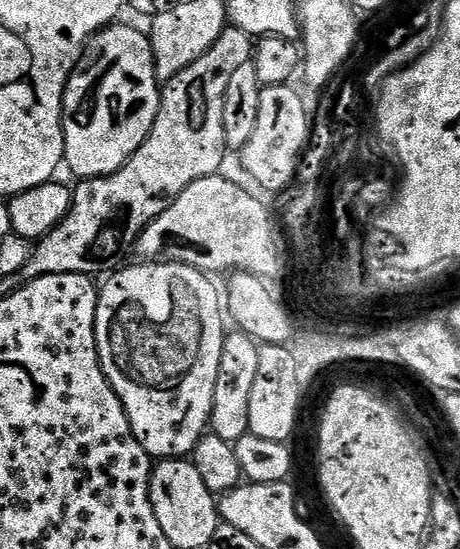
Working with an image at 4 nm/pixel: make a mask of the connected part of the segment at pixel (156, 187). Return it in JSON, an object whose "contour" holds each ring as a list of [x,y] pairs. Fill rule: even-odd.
{"contour":[[[228,27],[214,43],[214,47],[206,51],[206,55],[202,55],[202,59],[190,63],[186,71],[171,77],[163,86],[156,122],[142,147],[138,147],[134,156],[117,173],[105,177],[90,177],[81,180],[80,186],[75,186],[72,210],[62,219],[62,223],[58,223],[58,227],[40,238],[26,267],[18,274],[19,280],[27,283],[44,276],[45,273],[97,275],[96,273],[107,274],[115,270],[125,260],[123,257],[135,250],[136,241],[144,229],[158,219],[158,215],[166,212],[172,202],[182,195],[182,191],[190,187],[190,183],[217,176],[223,170],[220,168],[224,165],[224,153],[228,149],[224,112],[230,79],[234,79],[234,71],[238,71],[238,67],[249,64],[253,57],[253,34],[241,28]]]}

